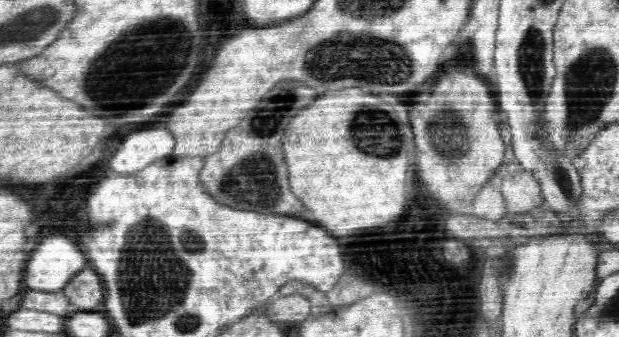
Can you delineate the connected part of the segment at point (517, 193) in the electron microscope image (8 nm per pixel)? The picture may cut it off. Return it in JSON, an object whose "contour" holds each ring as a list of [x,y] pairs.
{"contour":[[[526,170],[518,176],[505,174],[498,187],[504,197],[505,214],[512,217],[533,211],[544,202],[539,179]]]}

